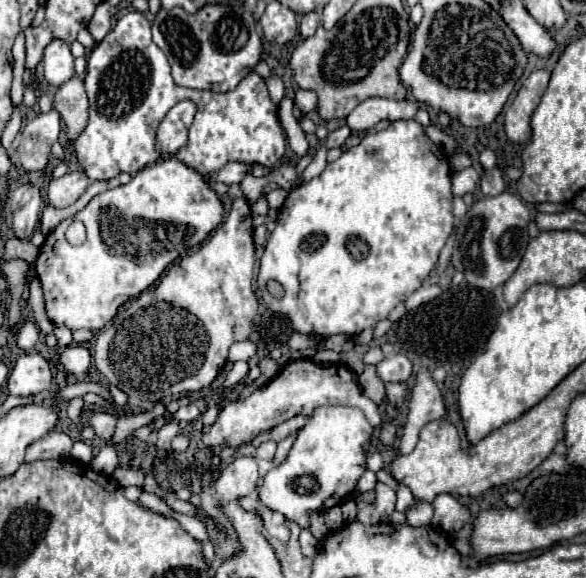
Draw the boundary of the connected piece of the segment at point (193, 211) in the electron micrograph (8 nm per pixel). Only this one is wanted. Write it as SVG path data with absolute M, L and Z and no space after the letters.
M168 157L158 159L154 165L138 171L130 183L96 195L80 213L72 217L86 225L86 241L82 245L74 247L66 241L64 231L72 219L64 219L52 233L48 233L44 245L40 247L34 267L44 291L46 317L54 325L66 325L72 331L102 329L114 319L122 303L138 297L162 275L162 271L172 261L178 259L178 255L202 243L206 235L222 221L222 211L224 207L220 197L210 189L208 183L204 183L204 177L178 159Z

